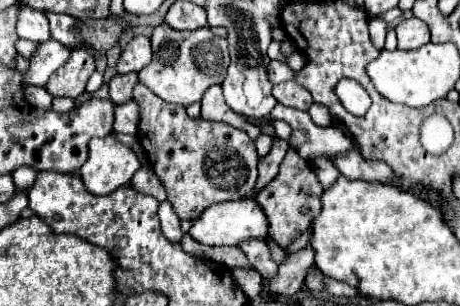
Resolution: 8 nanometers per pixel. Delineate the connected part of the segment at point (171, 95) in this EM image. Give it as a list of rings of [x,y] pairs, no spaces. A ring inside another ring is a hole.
[[[158,25],[152,33],[154,57],[152,57],[150,65],[146,65],[140,71],[140,83],[150,87],[162,101],[178,103],[184,107],[200,101],[208,87],[222,85],[228,65],[230,65],[230,51],[228,51],[226,37],[216,39],[208,27],[202,27],[202,29],[196,29],[196,41],[194,41],[192,49],[184,47],[186,39],[188,41],[192,39],[190,31],[176,31],[176,29],[170,29],[168,25]],[[210,41],[218,43],[218,47],[216,49],[214,49],[214,45],[210,47],[208,45]],[[212,49],[214,49],[214,53],[212,53]]]

